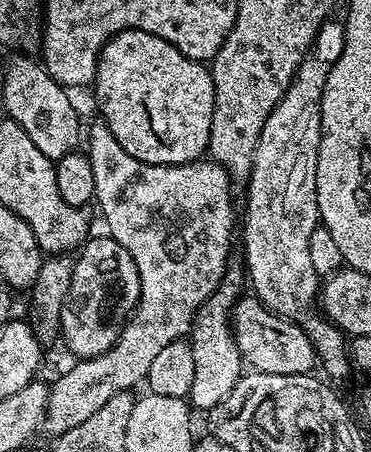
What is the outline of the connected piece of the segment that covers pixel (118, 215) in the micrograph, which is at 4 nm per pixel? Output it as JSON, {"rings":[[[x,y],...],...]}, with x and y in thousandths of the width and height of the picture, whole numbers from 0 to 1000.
{"rings":[[[280,272],[237,279],[235,312],[240,303],[240,330],[235,327],[235,345],[245,361],[245,387],[256,387],[256,454],[272,460],[272,471],[283,478],[283,498],[291,522],[307,524],[329,546],[348,553],[353,573],[364,573],[364,591],[375,600],[375,617],[380,619],[380,650],[369,664],[369,677],[358,681],[348,697],[345,710],[326,728],[326,739],[315,743],[315,759],[302,772],[291,772],[278,785],[264,790],[232,790],[210,796],[208,808],[197,808],[154,845],[140,845],[132,852],[132,889],[121,903],[121,938],[119,956],[137,958],[135,962],[156,962],[191,951],[197,945],[210,945],[213,938],[232,934],[278,900],[283,892],[305,874],[321,874],[323,867],[345,867],[361,856],[356,852],[383,850],[391,843],[396,821],[407,821],[407,803],[429,785],[429,777],[439,777],[439,768],[450,768],[450,759],[491,752],[520,726],[520,701],[531,695],[531,681],[563,659],[571,648],[585,642],[585,628],[596,622],[596,611],[606,606],[612,588],[620,584],[617,571],[617,531],[628,524],[628,427],[617,383],[601,367],[585,363],[571,352],[534,352],[509,358],[504,365],[402,365],[391,356],[364,352],[353,343],[342,343],[342,334],[332,334],[332,325],[310,308],[310,299],[299,299],[294,279]]]}

